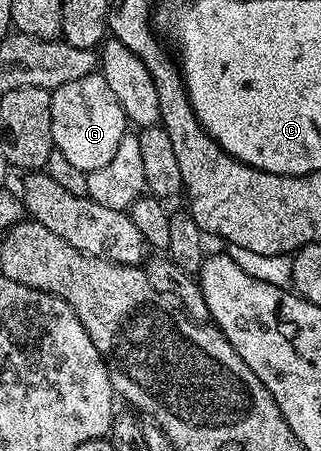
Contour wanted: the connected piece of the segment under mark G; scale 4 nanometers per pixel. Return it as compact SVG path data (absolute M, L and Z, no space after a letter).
M94 74L87 78L79 78L76 82L67 82L67 86L52 89L51 98L51 134L56 151L79 166L79 170L90 172L99 170L99 166L107 166L119 142L127 135L125 112L119 106L119 98L111 94L111 86L107 86L105 77Z

